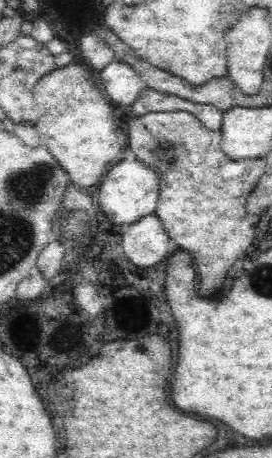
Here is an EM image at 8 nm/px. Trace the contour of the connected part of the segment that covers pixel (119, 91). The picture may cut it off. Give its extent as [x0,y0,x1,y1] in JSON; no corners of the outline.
[101,60,146,106]

